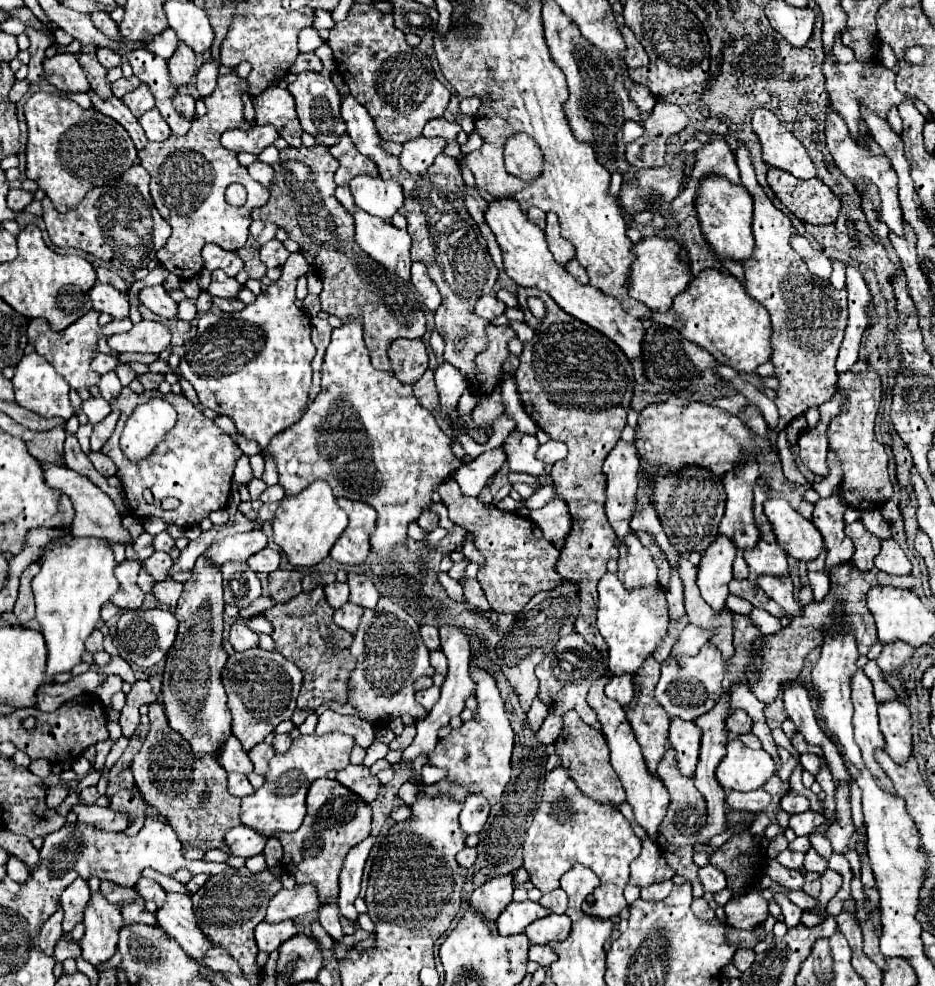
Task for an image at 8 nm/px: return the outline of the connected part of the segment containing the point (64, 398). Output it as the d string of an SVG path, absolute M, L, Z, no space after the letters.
M31 352L27 356L21 358L21 362L15 368L15 376L13 376L13 388L15 388L15 400L19 406L37 412L45 418L53 418L53 416L61 416L61 418L69 418L73 416L71 404L69 404L69 384L55 372L55 368L37 352Z

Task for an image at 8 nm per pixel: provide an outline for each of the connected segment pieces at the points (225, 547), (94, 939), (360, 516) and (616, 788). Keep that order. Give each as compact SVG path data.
M251 530L243 534L231 534L213 544L211 550L205 552L205 558L213 566L223 566L225 562L247 562L249 556L263 550L267 546L267 536L261 530Z
M93 892L85 910L85 936L79 946L83 958L93 966L109 960L117 952L117 934L123 918L117 904L111 904L105 894Z
M339 498L337 504L347 512L349 526L331 548L331 558L341 564L361 564L369 554L369 540L377 524L377 514L365 502Z
M567 712L563 716L565 726L555 742L557 756L561 758L561 766L567 766L571 770L571 778L577 782L579 790L593 800L609 802L611 806L619 806L625 800L625 790L621 786L621 780L617 778L611 762L609 762L609 746L605 742L605 734L601 730L595 730L593 726L585 724L577 712Z

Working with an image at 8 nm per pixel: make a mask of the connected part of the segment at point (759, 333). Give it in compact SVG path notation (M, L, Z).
M703 270L689 282L687 290L673 300L673 306L665 314L651 312L643 322L649 320L679 330L687 340L713 354L719 364L727 364L737 372L755 372L757 366L771 360L773 332L767 310L745 294L745 288L735 276L725 276L719 270Z

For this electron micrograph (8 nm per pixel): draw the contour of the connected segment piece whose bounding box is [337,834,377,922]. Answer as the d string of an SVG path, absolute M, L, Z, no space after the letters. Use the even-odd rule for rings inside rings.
M367 836L363 842L359 842L357 846L353 846L353 850L349 850L349 854L345 856L343 862L343 870L341 870L341 880L339 880L339 910L345 918L349 920L357 920L357 910L353 906L359 888L361 888L361 876L363 876L363 868L367 862L367 856L375 844L377 836Z

